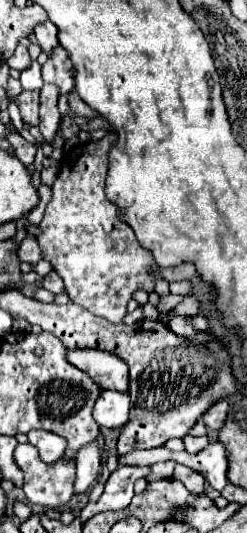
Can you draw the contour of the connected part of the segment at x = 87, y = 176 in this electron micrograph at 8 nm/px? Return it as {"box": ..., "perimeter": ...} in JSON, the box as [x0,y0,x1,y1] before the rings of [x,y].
{"box":[37,131,195,323],"perimeter":[[[109,131],[99,141],[77,145],[61,159],[61,171],[53,183],[53,197],[45,209],[45,217],[39,223],[43,235],[37,239],[43,251],[43,259],[51,261],[55,271],[65,281],[73,303],[89,309],[91,313],[111,321],[123,323],[127,315],[127,303],[137,289],[155,291],[155,273],[173,283],[193,279],[195,265],[177,265],[161,269],[153,261],[153,253],[137,243],[133,229],[121,219],[119,207],[105,195],[105,179],[109,171],[109,151],[115,145],[117,133]]]}

